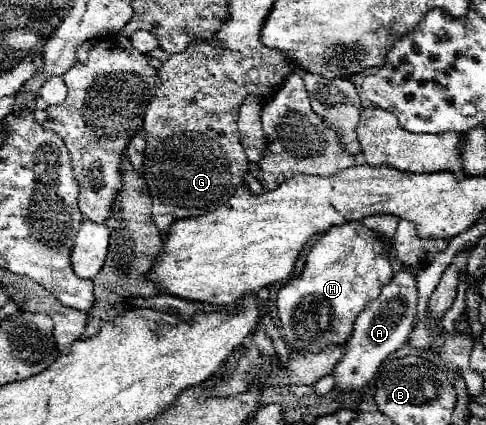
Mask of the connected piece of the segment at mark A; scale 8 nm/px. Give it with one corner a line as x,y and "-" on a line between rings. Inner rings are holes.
408,272
394,274
390,284
382,288
376,302
370,302
354,322
354,332
344,344
344,356
334,366
334,372
332,372
338,390
342,392
360,390
362,386
366,386
376,374
378,366
408,340
412,332
414,314
416,314
416,300
418,300
418,294
416,294
414,274
408,274

